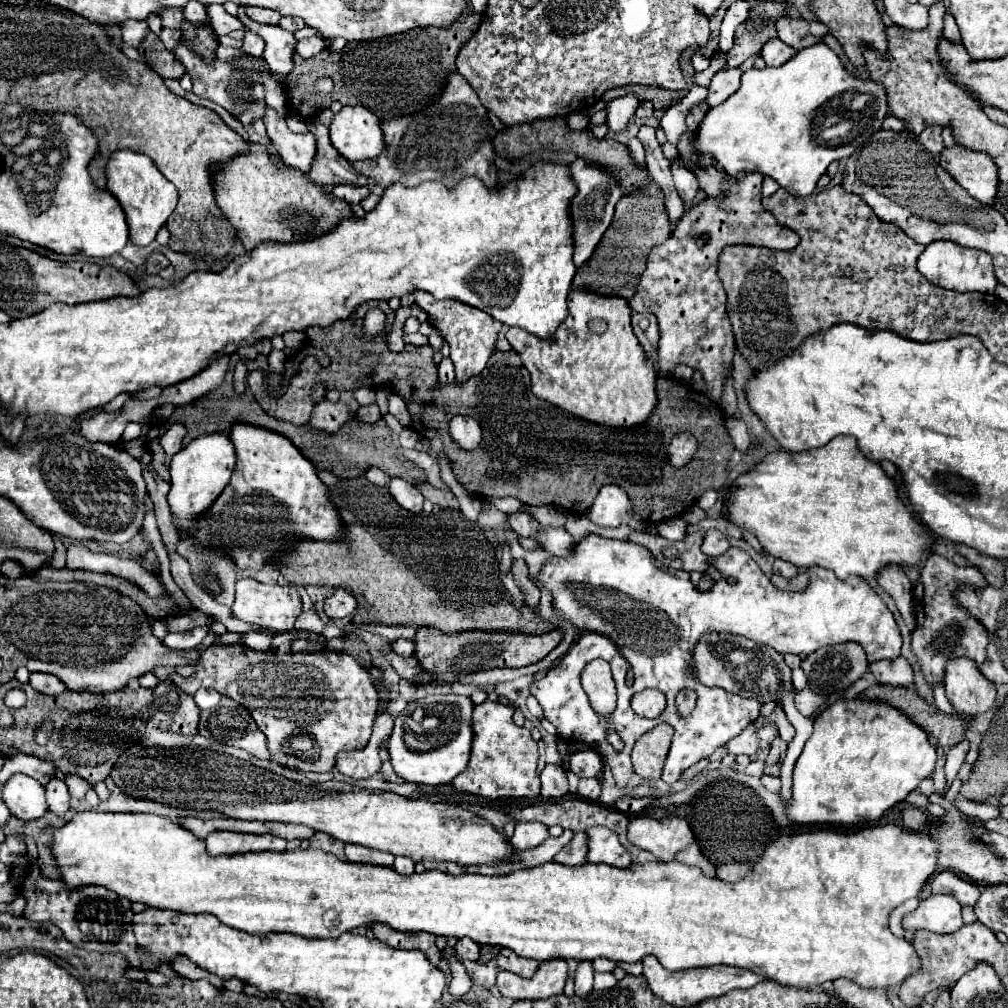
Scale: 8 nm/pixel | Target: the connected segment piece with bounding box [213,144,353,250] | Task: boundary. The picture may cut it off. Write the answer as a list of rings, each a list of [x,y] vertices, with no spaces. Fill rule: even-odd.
[[[253,144],[247,156],[227,162],[213,174],[217,190],[217,204],[237,230],[245,250],[257,248],[261,242],[301,242],[315,240],[327,234],[345,218],[353,218],[347,202],[333,198],[331,192],[313,184],[305,174],[285,166],[279,158],[271,156],[265,146]]]

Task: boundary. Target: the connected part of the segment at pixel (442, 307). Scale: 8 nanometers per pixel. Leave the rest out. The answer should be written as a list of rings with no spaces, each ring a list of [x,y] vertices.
[[[417,290],[413,294],[415,294],[415,304],[419,304],[429,314],[429,322],[441,330],[443,338],[451,346],[451,360],[455,364],[455,380],[465,382],[471,376],[477,376],[485,368],[503,324],[497,322],[493,316],[485,314],[483,310],[469,306],[465,302],[459,302],[459,300],[453,300],[453,298],[435,300],[433,294],[425,290]]]

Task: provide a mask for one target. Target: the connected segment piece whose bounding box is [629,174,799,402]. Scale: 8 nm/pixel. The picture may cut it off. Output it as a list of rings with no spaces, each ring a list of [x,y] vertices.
[[[743,174],[737,180],[729,180],[729,190],[725,190],[725,196],[721,198],[705,198],[701,204],[693,206],[687,214],[683,214],[679,226],[671,232],[671,238],[655,246],[647,258],[645,274],[641,276],[641,282],[637,284],[635,296],[629,300],[631,308],[643,314],[655,314],[659,322],[659,376],[671,376],[673,368],[677,364],[687,364],[693,370],[701,370],[705,382],[707,382],[707,396],[713,402],[721,402],[725,380],[731,376],[733,368],[733,356],[735,356],[735,338],[731,332],[731,322],[725,310],[727,296],[721,286],[721,280],[717,276],[717,260],[725,246],[731,244],[759,244],[773,250],[789,250],[797,246],[799,238],[789,228],[777,224],[777,220],[763,210],[761,206],[761,174]]]

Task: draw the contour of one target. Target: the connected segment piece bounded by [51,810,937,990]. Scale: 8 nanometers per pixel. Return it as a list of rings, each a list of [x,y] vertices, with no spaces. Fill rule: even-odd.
[[[77,812],[65,826],[61,826],[51,842],[53,854],[59,860],[61,866],[61,878],[69,886],[85,886],[85,884],[101,884],[109,886],[117,894],[123,894],[131,902],[143,902],[153,908],[167,908],[175,912],[185,914],[213,914],[223,924],[235,926],[237,930],[249,932],[249,934],[297,934],[305,938],[337,938],[343,932],[349,932],[351,928],[383,922],[389,924],[395,930],[401,932],[431,932],[435,936],[455,936],[463,938],[469,936],[477,944],[489,944],[489,946],[505,946],[515,950],[517,954],[525,958],[533,958],[537,962],[547,962],[555,958],[575,958],[575,960],[595,960],[595,958],[609,958],[615,962],[639,962],[643,956],[653,954],[667,970],[687,970],[687,968],[701,968],[701,966],[715,966],[715,964],[727,964],[737,968],[747,968],[755,974],[761,974],[769,980],[779,982],[781,986],[793,986],[793,988],[815,988],[825,982],[835,982],[839,978],[853,980],[861,988],[891,988],[903,984],[909,976],[913,976],[921,968],[921,960],[913,948],[911,942],[897,938],[889,930],[889,912],[901,906],[905,900],[915,898],[927,878],[937,870],[937,844],[927,832],[907,832],[905,828],[897,825],[873,825],[858,831],[857,833],[837,834],[827,830],[817,832],[803,832],[803,834],[783,834],[775,842],[769,844],[765,854],[757,864],[753,864],[753,870],[747,878],[741,882],[723,882],[719,878],[705,876],[695,866],[685,866],[679,862],[645,862],[645,864],[631,864],[629,868],[615,868],[615,866],[603,866],[603,864],[583,864],[583,866],[565,866],[559,862],[547,862],[535,868],[523,868],[515,870],[511,874],[503,876],[481,876],[481,874],[461,874],[451,876],[447,872],[439,870],[425,870],[423,874],[411,874],[403,876],[387,866],[375,866],[375,864],[355,864],[347,860],[339,860],[329,852],[321,850],[285,850],[285,852],[247,852],[237,856],[209,856],[205,852],[205,842],[197,840],[189,830],[177,826],[171,820],[163,820],[155,814],[135,814],[135,812]]]

